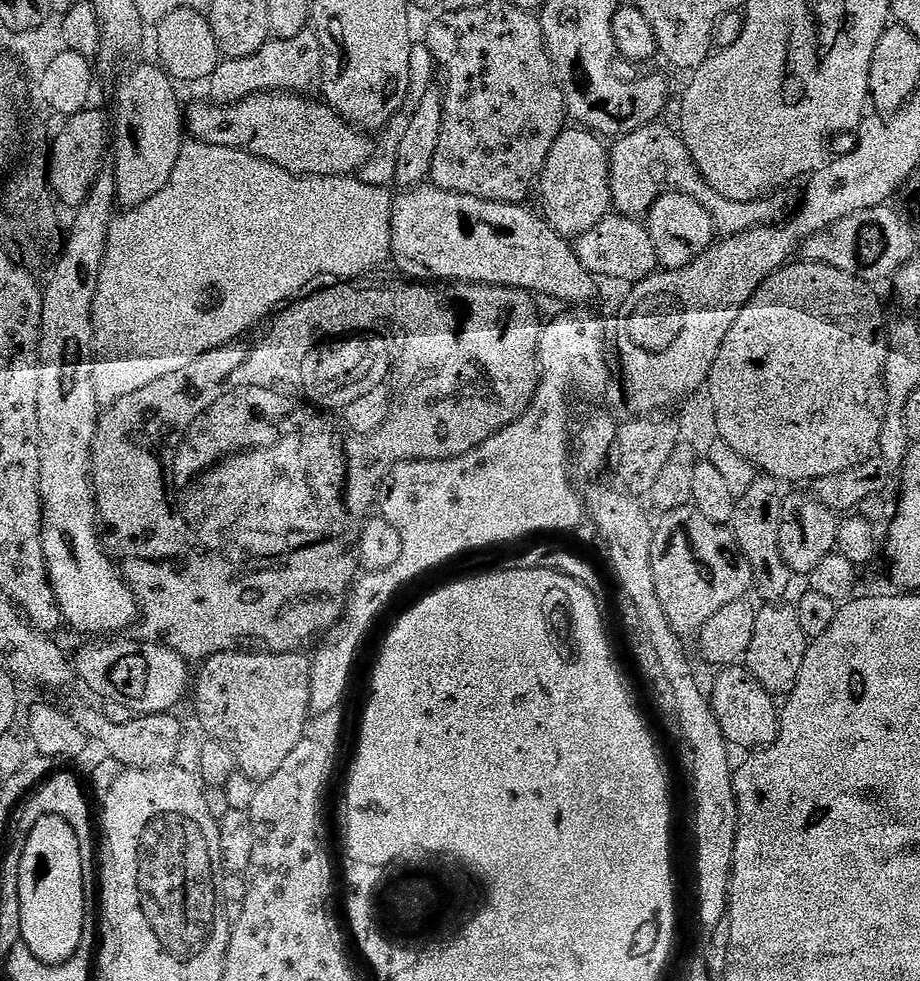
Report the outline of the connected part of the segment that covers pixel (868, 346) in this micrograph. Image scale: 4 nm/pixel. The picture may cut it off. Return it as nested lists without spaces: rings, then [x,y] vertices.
[[[792,262],[792,263],[789,263],[789,264],[788,264],[788,265],[787,265],[787,266],[785,266],[785,267],[783,267],[783,268],[781,268],[781,269],[780,269],[780,271],[779,271],[779,272],[776,272],[776,273],[774,273],[774,274],[773,274],[773,275],[772,275],[772,277],[770,277],[770,279],[768,279],[768,281],[767,281],[767,282],[766,282],[766,283],[764,283],[764,284],[761,284],[761,286],[760,286],[760,289],[758,289],[758,290],[757,290],[757,291],[756,291],[756,293],[755,293],[755,294],[754,294],[754,298],[750,298],[750,302],[749,302],[749,303],[748,303],[748,305],[746,305],[746,306],[745,306],[745,307],[744,307],[744,309],[743,309],[743,310],[742,310],[742,314],[738,314],[738,322],[734,322],[734,326],[730,326],[730,334],[726,334],[726,338],[725,338],[725,339],[724,339],[724,341],[723,341],[723,342],[722,342],[722,346],[721,346],[721,347],[720,347],[720,349],[719,349],[719,350],[718,350],[718,358],[717,358],[717,359],[716,359],[716,361],[715,361],[715,362],[714,362],[714,366],[713,366],[713,367],[712,367],[712,373],[710,373],[710,374],[709,374],[709,375],[708,375],[708,383],[707,383],[707,385],[706,385],[706,392],[707,392],[707,395],[708,395],[708,396],[709,396],[709,397],[710,397],[710,399],[711,399],[711,400],[712,400],[712,402],[713,402],[713,406],[714,406],[714,414],[716,414],[716,415],[717,415],[717,420],[718,420],[718,430],[719,430],[719,431],[720,431],[720,439],[721,439],[721,440],[724,440],[724,441],[725,441],[725,442],[726,442],[726,443],[728,443],[728,444],[729,444],[729,445],[730,445],[730,446],[734,446],[734,450],[738,450],[738,454],[742,454],[742,458],[746,458],[746,459],[747,459],[747,460],[749,460],[749,462],[751,462],[751,463],[752,463],[752,464],[753,464],[753,466],[755,466],[755,467],[756,467],[756,469],[757,469],[757,470],[759,470],[759,471],[760,471],[760,472],[761,472],[761,473],[763,473],[763,475],[765,475],[765,476],[772,476],[772,477],[774,477],[774,479],[776,479],[776,480],[778,480],[778,481],[781,481],[781,482],[787,482],[787,480],[805,480],[805,482],[811,482],[811,481],[813,481],[813,480],[821,480],[821,479],[822,479],[822,478],[826,478],[826,477],[827,477],[827,476],[829,476],[829,475],[830,475],[830,474],[842,474],[842,473],[843,473],[843,472],[845,472],[845,471],[846,471],[846,470],[850,470],[850,469],[851,469],[851,468],[853,468],[853,467],[854,467],[854,466],[858,466],[858,465],[859,465],[859,464],[863,464],[863,463],[864,463],[864,461],[865,461],[865,460],[871,460],[871,459],[873,459],[873,456],[874,456],[874,453],[875,453],[875,452],[876,452],[876,451],[877,451],[877,449],[879,449],[879,446],[880,446],[880,435],[881,435],[881,434],[882,434],[882,422],[883,422],[883,421],[884,421],[884,415],[885,415],[885,414],[886,414],[886,390],[885,390],[885,389],[884,389],[884,367],[885,367],[885,366],[886,366],[886,365],[888,365],[888,349],[889,349],[889,347],[890,347],[890,340],[889,340],[889,337],[888,337],[888,336],[887,336],[887,335],[886,335],[886,324],[885,324],[885,328],[884,328],[884,308],[883,308],[883,306],[882,306],[882,305],[880,305],[880,300],[879,300],[879,298],[878,298],[878,297],[876,297],[876,292],[877,292],[877,289],[876,289],[876,288],[875,288],[875,287],[873,287],[873,285],[870,285],[870,284],[867,284],[867,283],[866,283],[866,282],[865,282],[865,280],[859,280],[859,279],[858,279],[858,278],[854,278],[854,277],[853,277],[853,276],[851,276],[851,275],[850,275],[850,274],[846,274],[846,273],[845,273],[845,272],[843,272],[843,271],[842,271],[842,270],[834,270],[834,266],[826,266],[826,265],[825,265],[825,264],[814,264],[814,263],[811,263],[811,262],[799,262],[799,263],[800,263],[800,264],[796,264],[796,263],[797,263],[797,262]]]

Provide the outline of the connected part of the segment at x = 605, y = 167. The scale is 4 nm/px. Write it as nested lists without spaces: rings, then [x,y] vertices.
[[[572,126],[561,132],[546,158],[544,172],[538,181],[538,196],[540,192],[540,200],[544,203],[542,215],[550,227],[565,238],[579,238],[587,231],[593,230],[613,211],[610,152],[606,144],[604,148],[603,143],[605,144],[605,141],[597,133],[587,131],[580,126]]]

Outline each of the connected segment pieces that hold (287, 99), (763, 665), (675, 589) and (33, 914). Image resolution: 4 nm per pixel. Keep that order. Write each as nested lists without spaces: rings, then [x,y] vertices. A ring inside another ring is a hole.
[[[257,92],[237,104],[207,103],[187,109],[186,128],[192,140],[260,156],[296,176],[356,174],[372,156],[371,139],[363,131],[345,122],[327,103],[315,104],[304,94]]]
[[[787,603],[764,604],[756,613],[754,622],[754,639],[750,650],[744,655],[743,663],[748,673],[774,698],[787,698],[798,682],[802,662],[808,653],[809,639],[802,626],[798,626],[798,614],[795,607]]]
[[[694,507],[676,509],[659,517],[652,533],[652,569],[658,602],[681,638],[695,637],[722,606],[749,595],[750,562],[740,552],[731,527],[710,522]]]
[[[45,817],[26,839],[18,878],[18,932],[21,932],[19,935],[22,940],[42,962],[55,965],[66,963],[79,950],[86,909],[85,887],[78,834],[61,817]]]

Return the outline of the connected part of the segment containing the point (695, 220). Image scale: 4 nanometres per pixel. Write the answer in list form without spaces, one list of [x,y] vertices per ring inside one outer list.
[[[675,190],[665,192],[654,202],[652,211],[646,216],[646,227],[657,252],[659,267],[664,270],[690,266],[712,247],[718,236],[711,213],[693,196]]]

